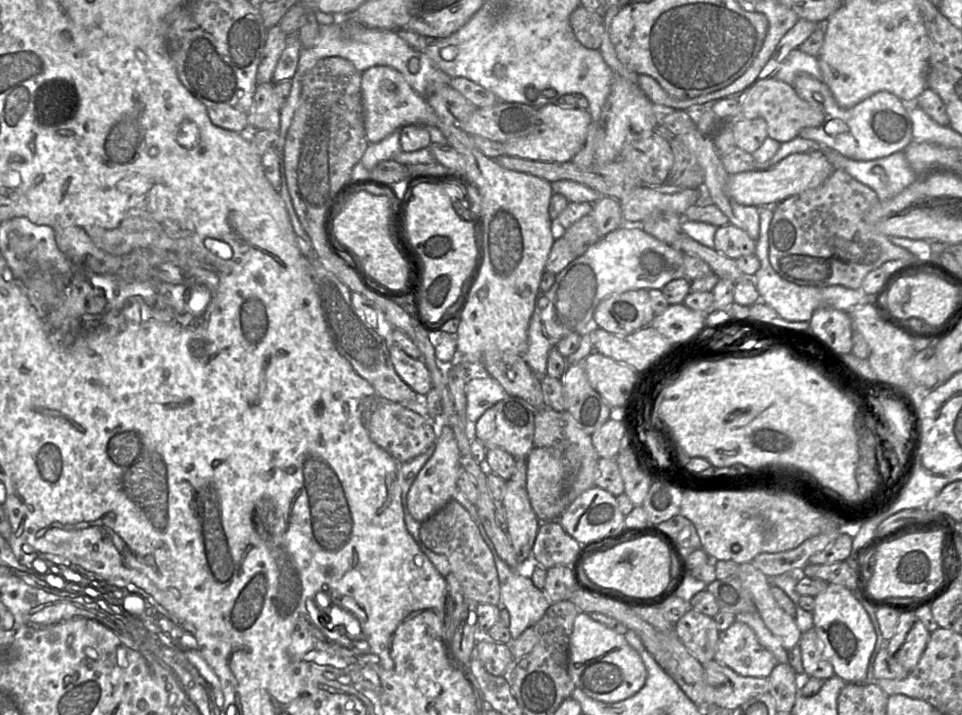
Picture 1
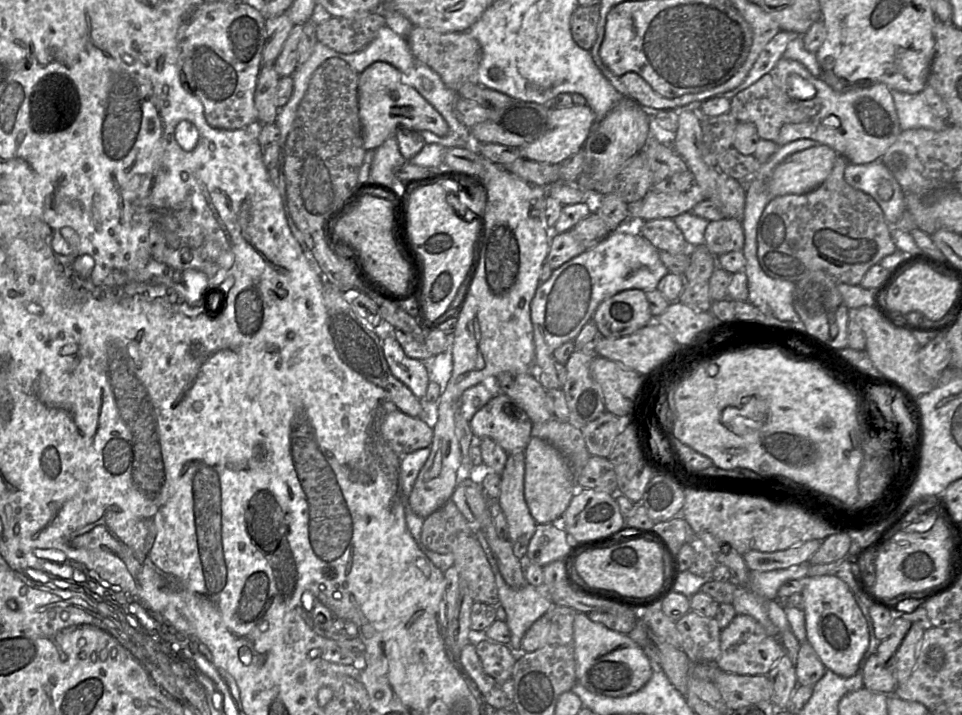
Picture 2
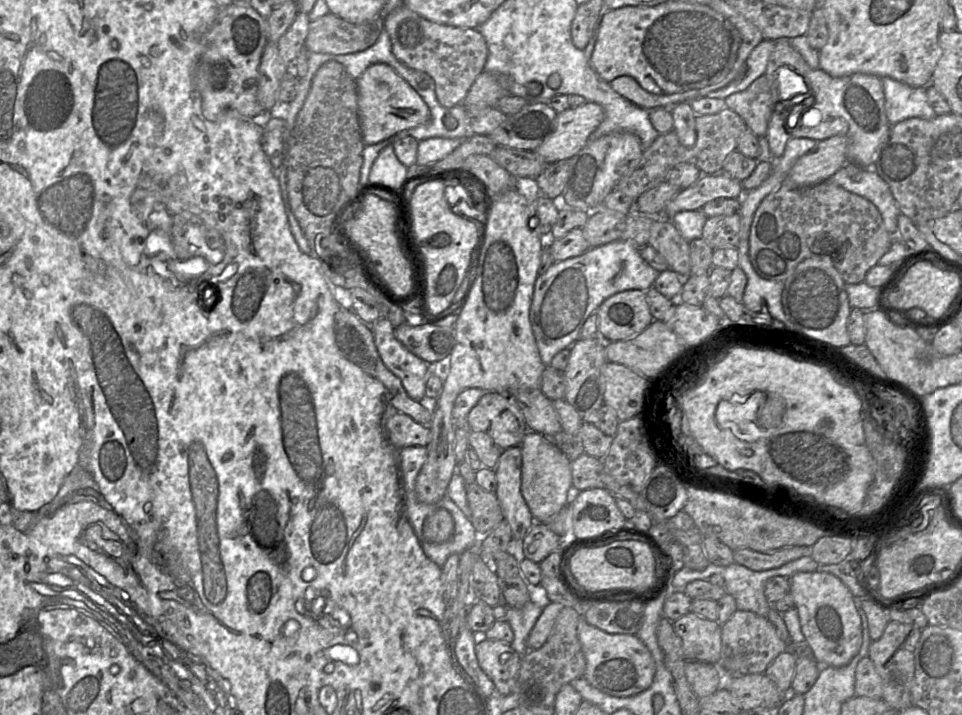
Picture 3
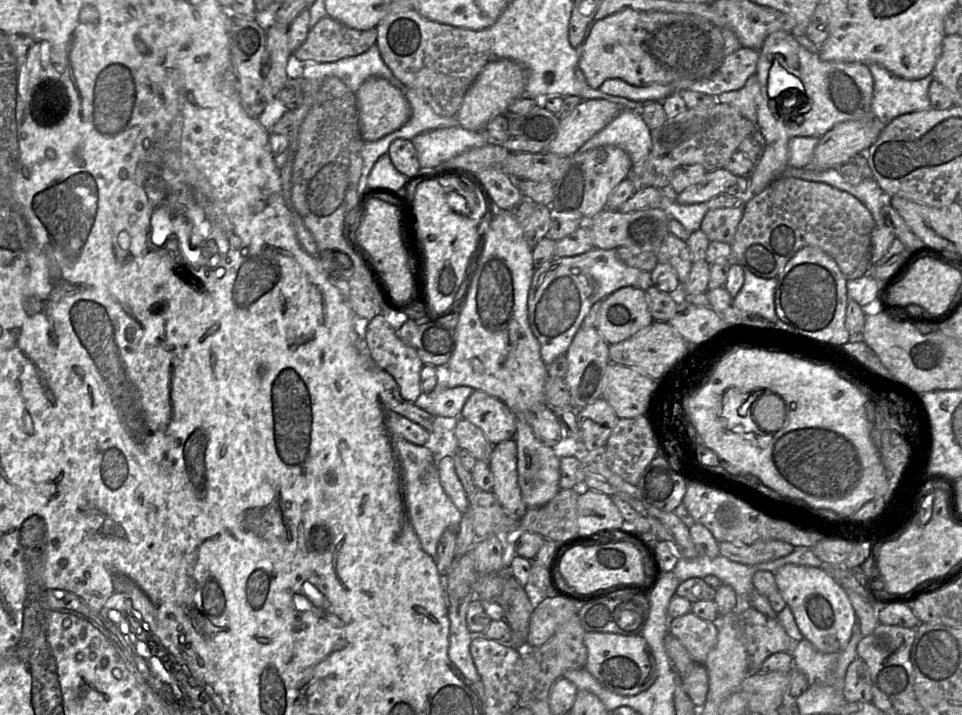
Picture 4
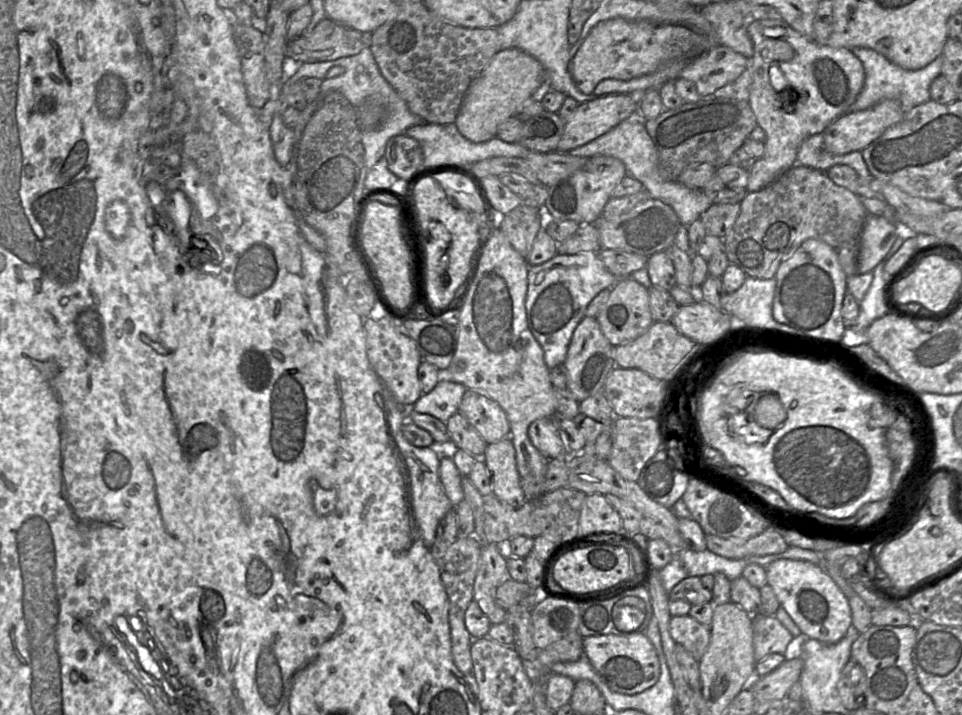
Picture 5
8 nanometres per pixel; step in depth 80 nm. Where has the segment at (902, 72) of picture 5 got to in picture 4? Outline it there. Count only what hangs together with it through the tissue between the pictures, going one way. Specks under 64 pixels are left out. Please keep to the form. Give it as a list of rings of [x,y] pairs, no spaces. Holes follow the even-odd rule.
[[[878,64],[867,66],[874,81],[872,111],[883,124],[889,124],[902,114],[932,108],[928,96],[932,74],[920,80],[908,80]]]

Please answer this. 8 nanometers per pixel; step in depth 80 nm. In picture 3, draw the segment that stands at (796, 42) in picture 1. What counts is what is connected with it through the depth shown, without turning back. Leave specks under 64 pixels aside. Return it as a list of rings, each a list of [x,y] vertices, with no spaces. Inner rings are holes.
[[[763,40],[757,45],[747,58],[742,71],[727,86],[711,90],[711,86],[699,89],[700,92],[708,92],[707,97],[725,99],[733,93],[747,89],[752,82],[765,74],[767,63],[774,49],[774,41]]]

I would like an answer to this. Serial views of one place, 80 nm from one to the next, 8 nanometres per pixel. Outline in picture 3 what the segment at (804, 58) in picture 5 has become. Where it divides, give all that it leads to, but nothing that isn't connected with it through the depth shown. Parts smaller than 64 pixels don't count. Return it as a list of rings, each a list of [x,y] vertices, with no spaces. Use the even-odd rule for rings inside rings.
[[[780,38],[774,41],[774,49],[767,63],[765,76],[771,89],[774,112],[769,120],[766,139],[769,143],[772,161],[779,158],[792,138],[810,138],[825,140],[836,135],[845,135],[849,139],[848,160],[863,168],[872,168],[874,154],[888,136],[891,125],[885,111],[885,95],[880,77],[856,73],[845,77],[832,77],[821,68],[811,68],[803,57],[791,46],[790,39]],[[788,67],[803,77],[808,86],[806,96],[812,96],[813,102],[807,109],[792,108],[792,121],[778,114],[779,94],[777,94],[777,70]]]

